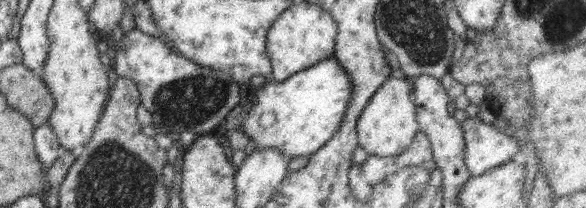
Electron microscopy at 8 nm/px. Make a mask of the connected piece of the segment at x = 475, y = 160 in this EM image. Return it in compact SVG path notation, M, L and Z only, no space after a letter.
M476 117L461 122L465 140L464 164L472 177L508 163L519 151L519 142L500 132L493 123L484 123Z

